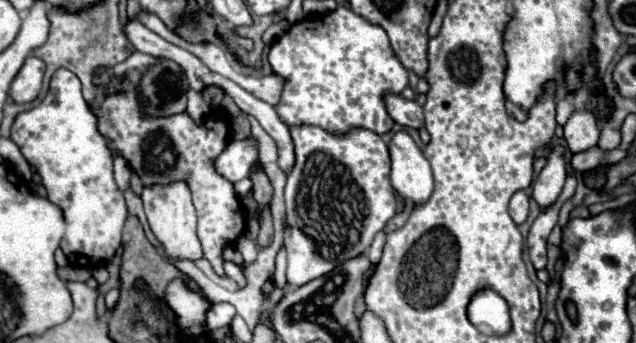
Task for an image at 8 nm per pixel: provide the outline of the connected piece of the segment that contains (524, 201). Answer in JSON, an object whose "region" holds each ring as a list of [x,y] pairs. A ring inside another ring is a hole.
{"region":[[[516,192],[510,200],[510,216],[516,224],[522,224],[528,216],[528,196],[526,192]]]}

